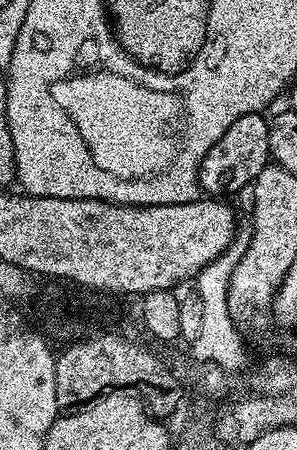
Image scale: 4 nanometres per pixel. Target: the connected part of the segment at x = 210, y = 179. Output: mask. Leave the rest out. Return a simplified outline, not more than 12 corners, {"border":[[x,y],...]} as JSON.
{"border":[[243,114],[208,145],[202,193],[229,198],[270,163],[269,125]]}

